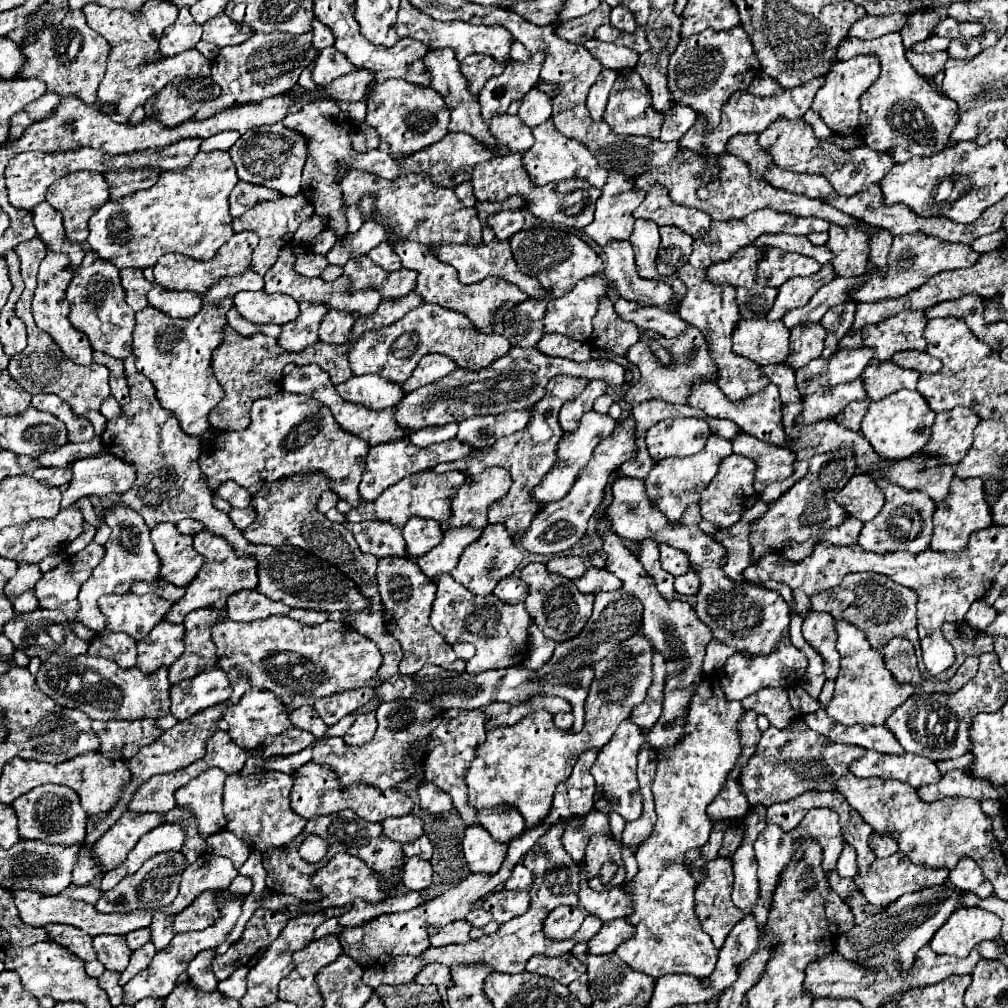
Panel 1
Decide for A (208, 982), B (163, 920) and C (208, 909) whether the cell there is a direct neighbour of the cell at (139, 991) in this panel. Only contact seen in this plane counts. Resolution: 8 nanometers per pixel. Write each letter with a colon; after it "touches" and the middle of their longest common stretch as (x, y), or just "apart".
A: touches (197, 954)
B: touches (168, 943)
C: touches (207, 926)

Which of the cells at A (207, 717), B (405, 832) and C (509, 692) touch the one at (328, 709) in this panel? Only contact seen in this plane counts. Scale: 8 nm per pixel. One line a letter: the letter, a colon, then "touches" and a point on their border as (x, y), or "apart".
A: apart
B: apart
C: touches (377, 695)

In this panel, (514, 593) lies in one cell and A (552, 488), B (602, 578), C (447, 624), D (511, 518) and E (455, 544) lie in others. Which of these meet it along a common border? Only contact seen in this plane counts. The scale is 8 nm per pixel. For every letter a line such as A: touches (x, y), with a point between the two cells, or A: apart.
A: apart
B: apart
C: touches (506, 602)
D: apart
E: apart

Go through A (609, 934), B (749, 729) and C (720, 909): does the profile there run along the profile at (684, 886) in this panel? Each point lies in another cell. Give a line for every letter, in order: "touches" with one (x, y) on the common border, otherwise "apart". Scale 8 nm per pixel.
A: touches (627, 938)
B: touches (739, 735)
C: touches (699, 920)

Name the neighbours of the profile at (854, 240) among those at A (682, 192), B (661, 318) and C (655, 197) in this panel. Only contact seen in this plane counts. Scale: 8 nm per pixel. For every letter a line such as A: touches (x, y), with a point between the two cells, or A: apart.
A: touches (860, 228)
B: apart
C: apart

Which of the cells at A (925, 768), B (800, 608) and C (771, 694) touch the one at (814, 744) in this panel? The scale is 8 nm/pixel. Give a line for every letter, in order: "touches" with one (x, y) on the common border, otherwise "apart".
A: touches (855, 760)
B: apart
C: touches (786, 727)

